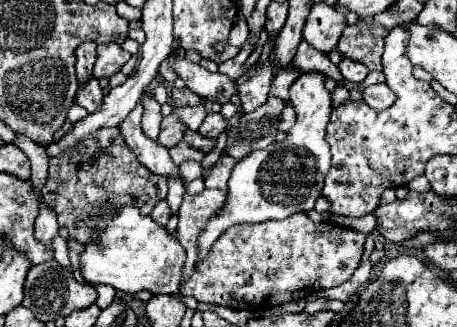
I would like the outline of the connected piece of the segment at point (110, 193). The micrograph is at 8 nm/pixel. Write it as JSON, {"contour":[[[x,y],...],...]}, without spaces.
{"contour":[[[100,127],[90,133],[88,139],[78,141],[74,151],[66,151],[48,161],[48,181],[44,185],[44,199],[64,225],[70,237],[82,245],[92,237],[96,225],[104,225],[104,217],[110,217],[120,205],[136,205],[144,215],[150,215],[156,201],[162,201],[168,193],[164,177],[148,173],[136,155],[126,147],[118,127]]]}

